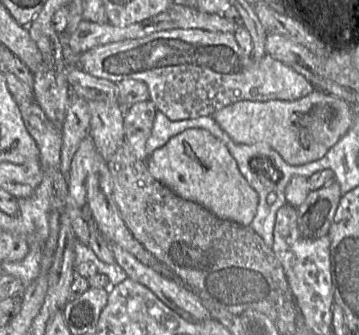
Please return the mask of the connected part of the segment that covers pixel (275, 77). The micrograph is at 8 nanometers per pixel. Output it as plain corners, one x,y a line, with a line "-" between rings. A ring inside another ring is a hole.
197,28
164,30
143,38
97,46
79,56
77,67
93,77
116,84
123,80
144,82
148,87
149,100
154,103
156,110
172,121
211,116
221,108
239,101
297,100
315,90
304,76
268,54
260,60
253,60
240,48
234,33

